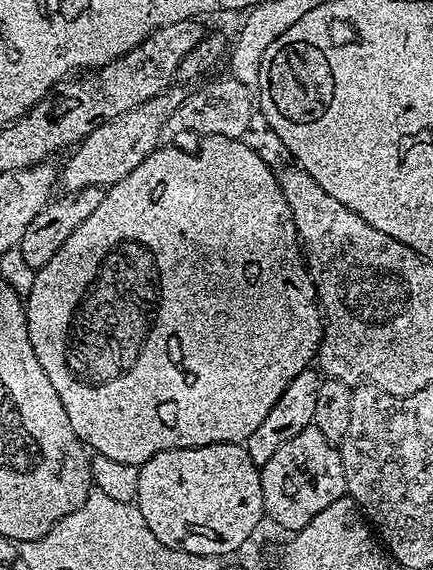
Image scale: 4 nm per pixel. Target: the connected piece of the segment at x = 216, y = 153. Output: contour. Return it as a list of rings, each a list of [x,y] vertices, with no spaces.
[[[211,134],[203,137],[199,142],[202,143],[199,144],[195,154],[189,154],[186,150],[177,150],[174,146],[157,148],[150,152],[150,155],[139,167],[132,169],[132,172],[128,172],[123,179],[110,186],[106,190],[104,200],[100,200],[96,212],[92,212],[92,216],[88,216],[88,220],[84,220],[84,224],[80,224],[80,228],[76,228],[76,232],[72,232],[72,236],[68,236],[68,240],[64,240],[64,244],[58,249],[56,256],[52,256],[52,260],[48,260],[48,264],[44,264],[37,270],[32,288],[24,298],[28,336],[32,348],[36,352],[36,360],[40,360],[40,368],[44,368],[48,380],[52,380],[52,388],[56,388],[56,396],[60,396],[60,404],[64,404],[64,412],[68,412],[68,424],[72,424],[72,432],[76,432],[83,447],[89,448],[94,454],[108,456],[108,460],[120,460],[120,464],[132,464],[139,467],[152,456],[156,456],[156,452],[165,450],[183,450],[217,442],[245,443],[246,438],[252,436],[252,432],[256,432],[256,428],[260,428],[260,424],[264,424],[264,416],[268,416],[268,412],[272,412],[276,400],[280,400],[284,388],[288,388],[288,384],[292,384],[292,380],[296,380],[296,376],[300,376],[300,372],[315,361],[318,346],[322,342],[322,327],[324,325],[322,307],[318,305],[318,294],[314,290],[310,271],[306,269],[304,251],[298,240],[298,229],[294,223],[292,212],[288,208],[288,200],[284,200],[284,192],[276,180],[271,163],[256,156],[256,152],[252,152],[252,148],[248,148],[246,142],[237,138],[225,138]]]

